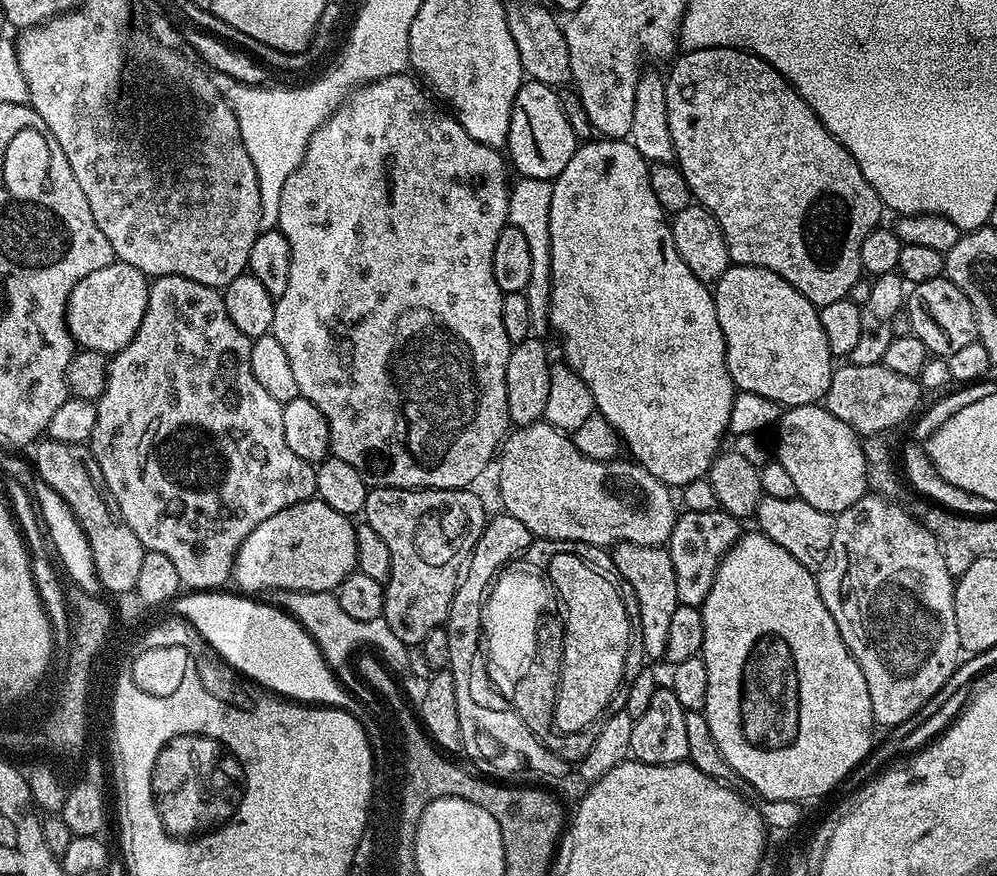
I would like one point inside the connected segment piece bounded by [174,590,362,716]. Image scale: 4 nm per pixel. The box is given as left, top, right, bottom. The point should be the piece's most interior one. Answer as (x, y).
(238, 628)

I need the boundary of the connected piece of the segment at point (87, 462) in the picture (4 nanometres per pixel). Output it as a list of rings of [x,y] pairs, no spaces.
[[[44,438],[35,445],[34,451],[35,475],[62,496],[62,501],[73,511],[82,533],[86,534],[101,589],[105,593],[131,593],[138,582],[146,549],[142,542],[138,542],[138,534],[130,530],[126,518],[122,518],[122,510],[118,510],[118,502],[114,502],[114,494],[110,494],[110,486],[106,486],[102,466],[98,466],[98,458],[94,458],[91,447]]]

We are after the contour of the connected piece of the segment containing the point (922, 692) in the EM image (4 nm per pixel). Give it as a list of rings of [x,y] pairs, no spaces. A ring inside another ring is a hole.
[[[865,494],[845,512],[837,515],[834,520],[834,538],[832,539],[830,562],[819,569],[816,585],[822,594],[822,602],[826,602],[826,610],[830,610],[834,622],[842,634],[842,642],[846,642],[854,662],[858,662],[858,666],[862,670],[862,678],[866,678],[866,690],[870,690],[872,719],[879,727],[881,724],[882,729],[892,729],[922,710],[942,690],[947,680],[960,667],[962,649],[958,638],[958,622],[954,618],[954,594],[956,593],[954,577],[946,568],[946,558],[943,556],[943,550],[934,534],[923,522],[913,517],[905,505],[888,500],[884,496]]]

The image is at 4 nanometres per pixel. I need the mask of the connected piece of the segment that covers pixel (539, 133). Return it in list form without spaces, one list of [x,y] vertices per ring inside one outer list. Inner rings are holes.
[[[525,79],[514,98],[506,152],[510,157],[511,167],[513,164],[521,177],[553,181],[562,174],[562,170],[566,170],[566,162],[570,162],[570,158],[576,153],[578,141],[566,120],[557,93],[557,89],[551,84]]]

